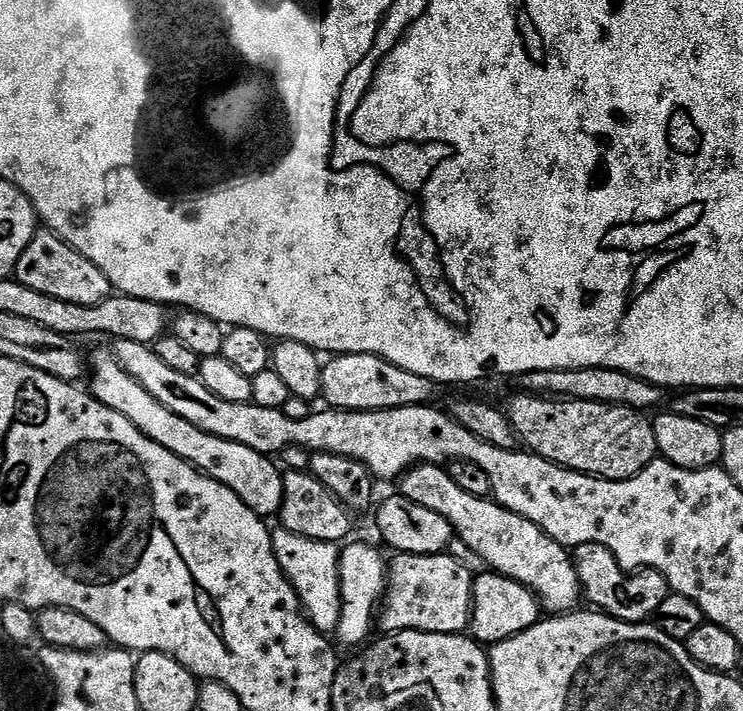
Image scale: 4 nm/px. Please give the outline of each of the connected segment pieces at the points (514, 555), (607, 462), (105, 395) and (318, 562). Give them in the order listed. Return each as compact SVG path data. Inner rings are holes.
M416 464L399 477L399 495L434 510L450 522L453 533L476 556L485 560L491 571L526 586L548 614L563 614L573 611L581 603L582 589L576 568L572 564L569 549L557 540L551 540L534 522L514 514L497 504L495 499L466 494L450 478L447 467L439 464Z
M519 394L506 405L508 420L513 433L525 449L534 456L541 456L559 468L569 468L572 472L581 472L583 476L597 476L600 480L630 480L637 476L647 464L657 459L656 439L651 423L643 420L635 408L626 408L619 404L586 402L567 398L549 398L531 394Z
M111 351L96 352L90 356L90 376L92 372L92 396L102 406L110 406L110 410L118 410L122 418L130 418L134 426L146 438L158 442L170 454L182 458L187 464L197 468L199 472L217 480L222 486L234 490L254 514L265 518L275 517L282 506L284 493L284 478L281 469L275 463L271 464L269 457L258 450L250 450L250 446L242 446L238 442L230 442L226 438L218 438L214 434L206 434L206 430L198 430L198 426L190 426L186 418L178 418L154 394L150 394L137 380L130 378L126 370L117 362Z
M283 526L272 532L274 554L284 577L294 586L301 609L319 632L332 634L340 621L340 544L318 542L314 538L302 538Z

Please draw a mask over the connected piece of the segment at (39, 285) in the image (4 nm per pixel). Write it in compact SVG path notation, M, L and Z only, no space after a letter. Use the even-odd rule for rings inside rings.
M47 230L37 231L26 250L22 250L22 258L18 258L16 263L14 279L30 290L38 290L38 294L78 306L94 306L114 292L106 274L102 274L102 270L98 270L90 258L78 254L78 250L71 248L61 236L55 236Z

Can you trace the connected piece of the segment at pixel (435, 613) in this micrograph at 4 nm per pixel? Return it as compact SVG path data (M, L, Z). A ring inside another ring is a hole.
M405 552L391 557L393 560L386 568L384 595L378 608L378 624L384 627L385 633L437 632L454 636L469 627L474 572L448 555L415 556Z

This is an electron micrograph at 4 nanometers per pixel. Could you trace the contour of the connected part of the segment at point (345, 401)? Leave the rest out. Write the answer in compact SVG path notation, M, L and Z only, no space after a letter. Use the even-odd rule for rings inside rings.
M336 354L327 361L322 370L322 390L320 396L327 407L341 412L377 412L410 406L428 406L438 391L435 380L410 374L389 360L370 354Z

